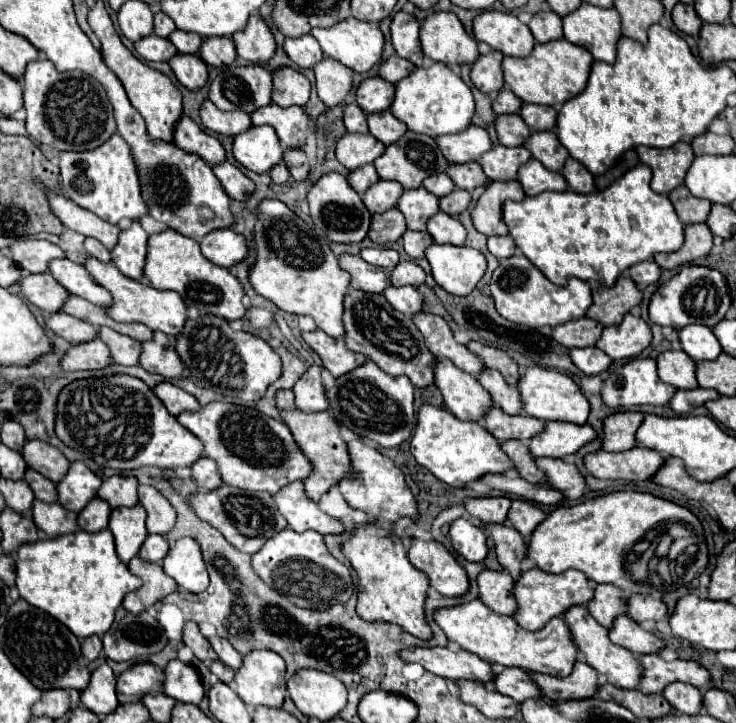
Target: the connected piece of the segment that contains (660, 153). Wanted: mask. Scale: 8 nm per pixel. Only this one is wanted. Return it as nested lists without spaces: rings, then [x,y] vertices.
[[[678,142],[674,148],[636,148],[640,162],[652,168],[650,188],[658,194],[668,194],[680,186],[694,160],[688,142]]]

